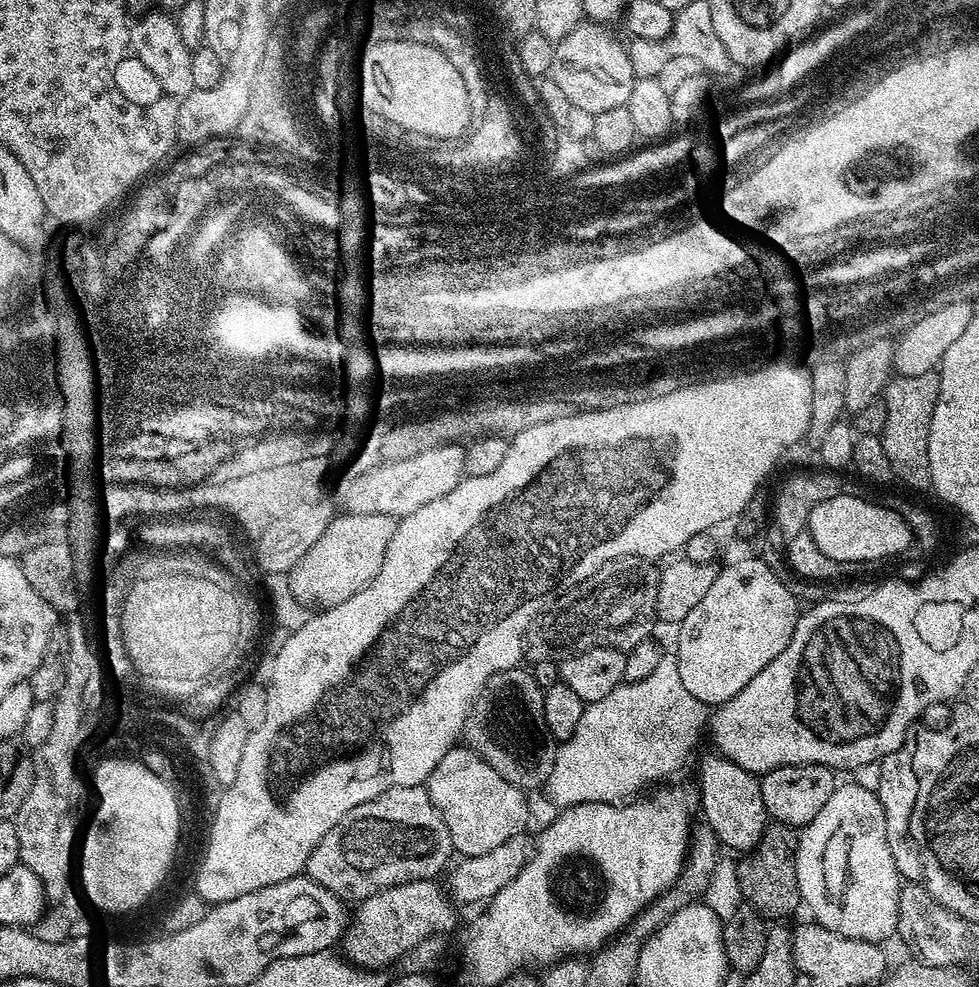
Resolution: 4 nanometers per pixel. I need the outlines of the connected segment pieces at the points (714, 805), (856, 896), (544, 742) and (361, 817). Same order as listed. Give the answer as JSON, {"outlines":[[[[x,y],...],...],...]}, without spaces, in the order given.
{"outlines":[[[[719,754],[704,756],[700,760],[700,788],[698,804],[704,808],[707,827],[712,829],[717,841],[728,848],[737,848],[744,854],[755,848],[770,823],[766,806],[762,802],[759,779],[733,760]]],[[[841,783],[836,793],[818,810],[818,818],[799,833],[796,841],[796,873],[800,899],[812,911],[811,919],[831,932],[855,940],[880,944],[897,935],[898,894],[902,877],[896,869],[886,838],[886,818],[879,795],[860,784]]],[[[517,666],[510,670],[502,670],[485,682],[482,691],[472,701],[472,709],[464,723],[462,736],[467,747],[479,754],[487,764],[494,766],[494,770],[498,770],[498,774],[502,774],[502,778],[506,778],[506,782],[510,782],[515,788],[543,789],[547,785],[550,770],[554,770],[557,745],[546,726],[544,689],[538,686],[538,682],[527,667]]],[[[415,784],[386,790],[378,798],[356,809],[351,819],[343,825],[341,832],[330,833],[312,852],[306,872],[313,880],[326,886],[326,890],[330,890],[335,896],[348,902],[351,900],[359,902],[387,888],[402,886],[406,882],[439,877],[439,872],[444,867],[445,869],[449,867],[448,859],[451,856],[454,856],[454,849],[450,830],[442,814],[434,806],[427,787]]]]}

